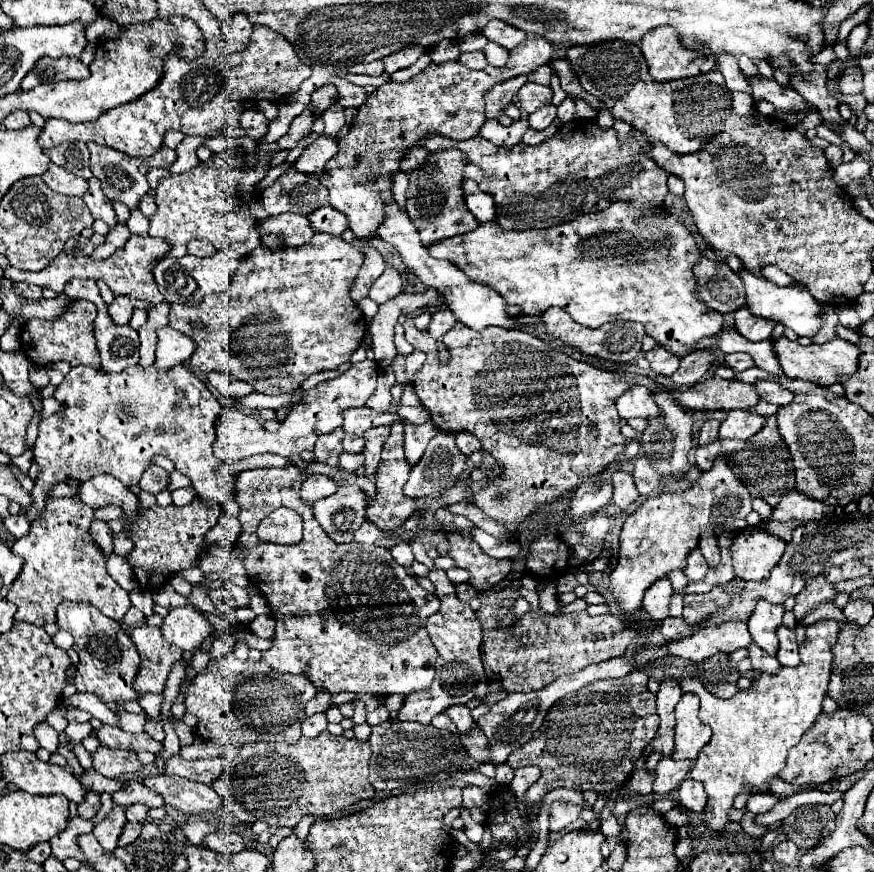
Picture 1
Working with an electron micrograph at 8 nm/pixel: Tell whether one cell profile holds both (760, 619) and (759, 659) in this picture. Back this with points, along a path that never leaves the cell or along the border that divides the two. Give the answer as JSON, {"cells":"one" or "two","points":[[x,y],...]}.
{"cells":"two","points":[[751,641],[757,643],[757,645],[759,645],[759,647],[762,647],[769,655],[776,655]]}

